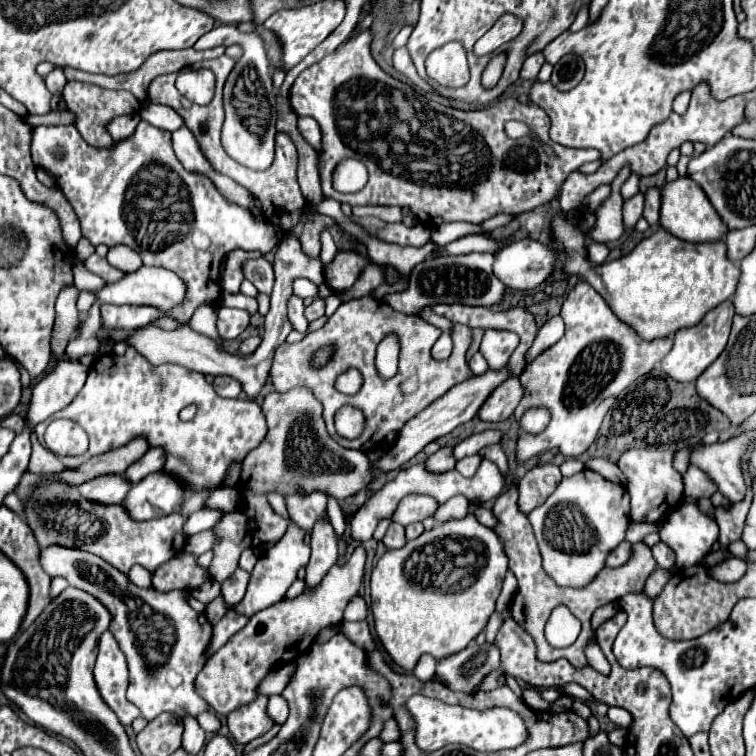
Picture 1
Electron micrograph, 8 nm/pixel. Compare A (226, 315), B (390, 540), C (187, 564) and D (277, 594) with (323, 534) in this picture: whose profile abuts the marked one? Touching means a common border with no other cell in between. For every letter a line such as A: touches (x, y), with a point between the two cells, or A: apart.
A: apart
B: apart
C: apart
D: touches (310, 555)

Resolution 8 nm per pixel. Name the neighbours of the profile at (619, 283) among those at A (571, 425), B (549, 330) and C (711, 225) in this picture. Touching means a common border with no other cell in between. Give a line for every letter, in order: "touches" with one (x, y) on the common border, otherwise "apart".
A: touches (620, 318)
B: apart
C: touches (688, 240)

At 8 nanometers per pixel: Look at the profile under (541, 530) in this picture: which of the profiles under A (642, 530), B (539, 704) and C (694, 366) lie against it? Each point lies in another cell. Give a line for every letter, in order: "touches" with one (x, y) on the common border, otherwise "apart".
A: touches (626, 530)
B: apart
C: apart

